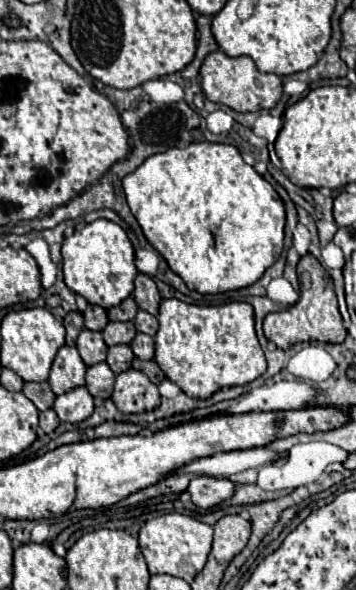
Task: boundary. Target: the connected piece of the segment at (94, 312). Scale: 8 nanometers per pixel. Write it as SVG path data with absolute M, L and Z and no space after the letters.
M87 305L83 317L85 317L85 327L91 331L103 331L103 327L109 323L107 311L101 305Z

